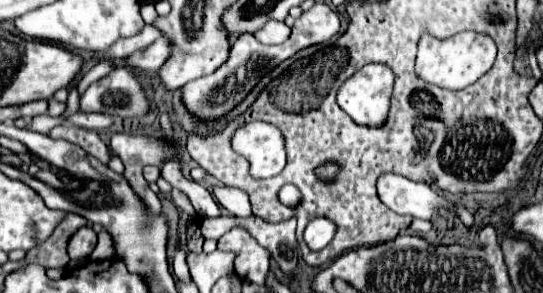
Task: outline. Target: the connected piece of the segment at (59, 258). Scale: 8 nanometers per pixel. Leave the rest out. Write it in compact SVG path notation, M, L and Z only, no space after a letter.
M67 213L65 219L59 223L59 227L55 229L55 233L35 251L31 251L27 255L27 263L37 263L45 269L51 269L51 267L67 267L69 265L69 255L67 255L67 243L71 239L71 235L83 227L87 221L79 215L73 215L73 213Z

